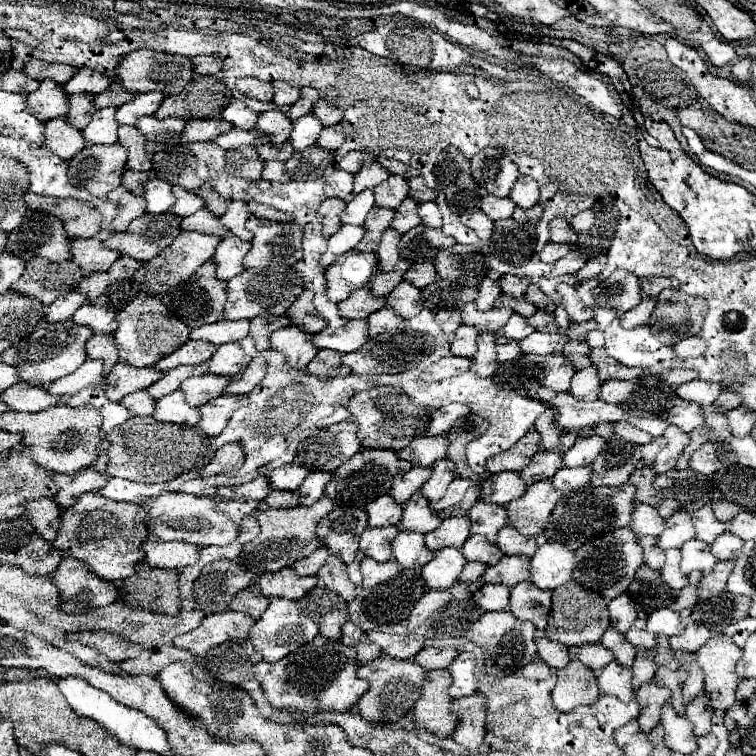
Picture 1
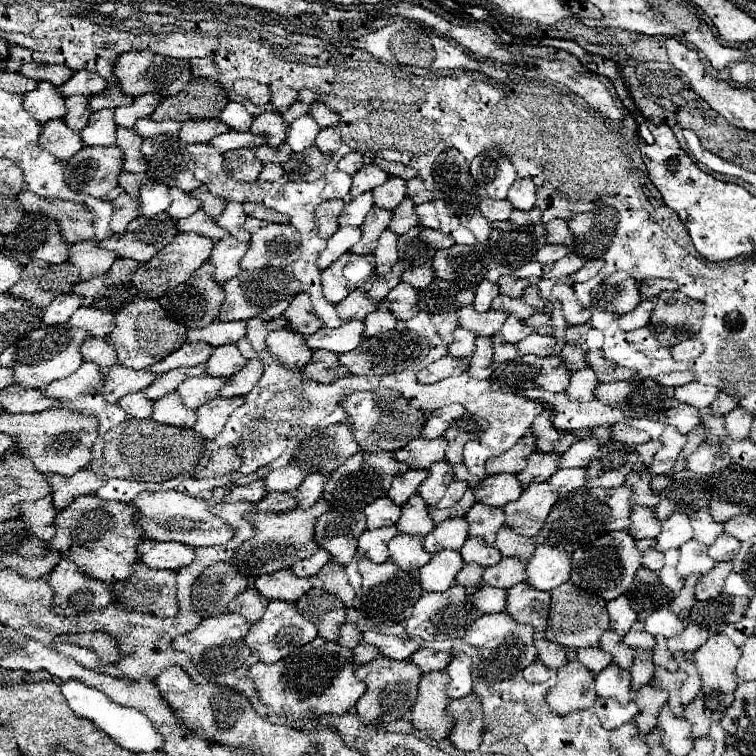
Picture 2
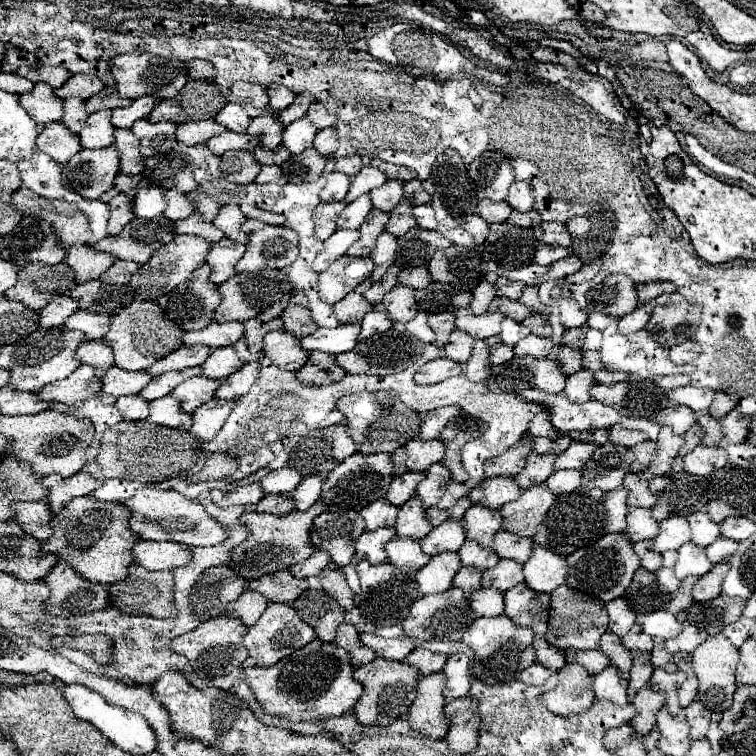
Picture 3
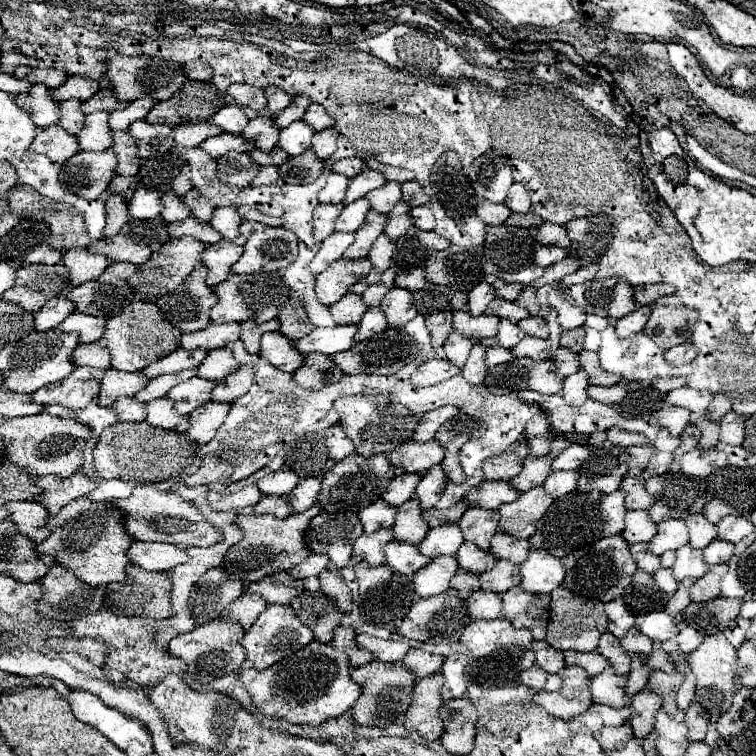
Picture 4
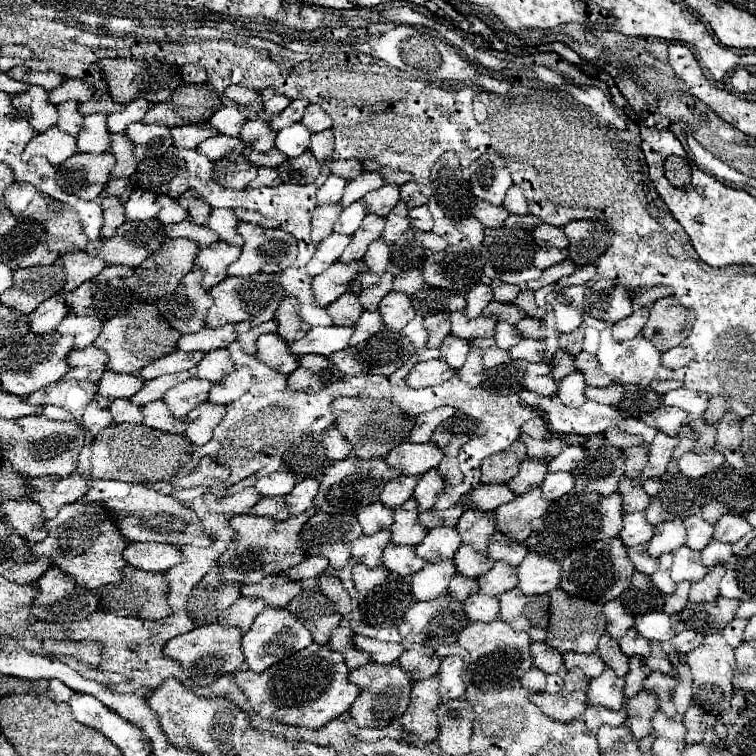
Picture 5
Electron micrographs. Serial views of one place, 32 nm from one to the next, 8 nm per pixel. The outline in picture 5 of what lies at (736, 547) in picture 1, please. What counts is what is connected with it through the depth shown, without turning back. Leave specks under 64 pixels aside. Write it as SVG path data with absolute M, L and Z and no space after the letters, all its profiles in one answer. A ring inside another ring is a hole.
M712 542L700 552L700 560L708 568L728 562L730 556L732 556L732 546L730 544L722 544L722 542Z

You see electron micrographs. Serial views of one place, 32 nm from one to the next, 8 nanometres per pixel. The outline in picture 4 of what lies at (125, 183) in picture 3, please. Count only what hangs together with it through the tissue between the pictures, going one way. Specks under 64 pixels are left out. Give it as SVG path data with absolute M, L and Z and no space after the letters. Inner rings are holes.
M124 176L112 178L112 182L110 182L110 186L108 186L108 192L120 194L124 200L130 200L132 194L134 194L134 190L136 190L134 178L124 178Z

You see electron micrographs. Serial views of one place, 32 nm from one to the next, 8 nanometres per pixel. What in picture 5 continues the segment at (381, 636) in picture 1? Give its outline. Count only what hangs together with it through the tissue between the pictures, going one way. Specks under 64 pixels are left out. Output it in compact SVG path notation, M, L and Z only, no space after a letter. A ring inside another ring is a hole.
M352 636L352 644L358 650L366 650L370 654L370 662L376 664L394 664L400 658L400 654L406 650L404 644L380 642L366 636Z

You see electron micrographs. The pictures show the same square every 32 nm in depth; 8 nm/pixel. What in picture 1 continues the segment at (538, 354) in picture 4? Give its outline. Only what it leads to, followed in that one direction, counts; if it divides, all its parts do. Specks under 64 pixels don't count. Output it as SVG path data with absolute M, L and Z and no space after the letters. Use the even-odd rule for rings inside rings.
M532 332L524 340L520 340L522 354L554 354L558 350L560 336L558 334L542 334Z

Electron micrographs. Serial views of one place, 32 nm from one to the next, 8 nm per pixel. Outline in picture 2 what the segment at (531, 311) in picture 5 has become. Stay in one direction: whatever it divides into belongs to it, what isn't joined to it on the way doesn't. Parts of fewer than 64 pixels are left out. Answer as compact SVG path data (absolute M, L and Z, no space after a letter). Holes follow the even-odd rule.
M528 286L526 290L524 290L524 294L522 294L522 300L528 304L528 306L532 306L536 312L542 312L544 310L544 302L542 302L542 298L540 298L540 292L538 292L538 286Z

